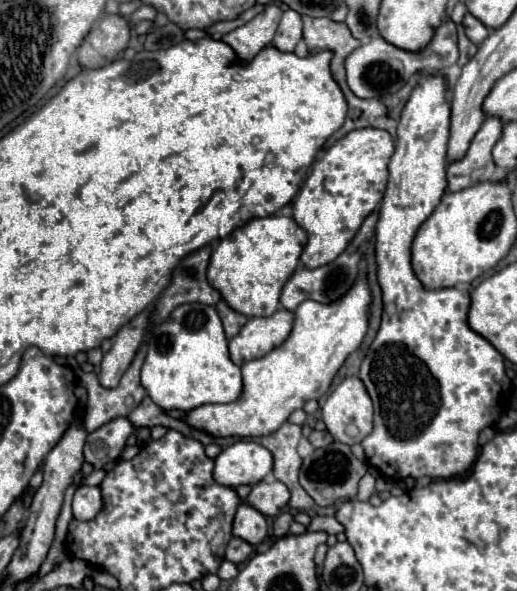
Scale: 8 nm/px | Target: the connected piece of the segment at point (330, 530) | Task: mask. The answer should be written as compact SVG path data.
M314 516L312 522L308 524L310 532L326 532L326 534L338 534L342 532L342 524L338 524L336 518L332 516Z

